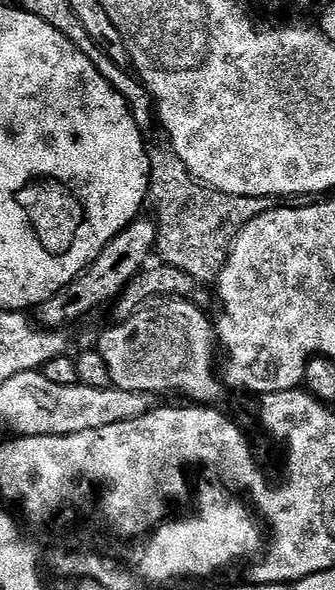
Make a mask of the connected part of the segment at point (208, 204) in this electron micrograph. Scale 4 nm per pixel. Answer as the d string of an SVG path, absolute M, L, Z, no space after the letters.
M151 146L149 153L150 171L150 193L149 202L153 203L156 213L154 213L158 225L158 245L156 253L165 266L180 268L192 276L200 276L210 280L221 270L221 265L225 263L226 256L233 246L234 239L242 227L252 221L253 217L258 217L260 213L270 210L274 203L266 198L246 198L239 195L224 194L218 190L212 190L204 186L191 174L187 166L180 161L175 152L168 148Z

